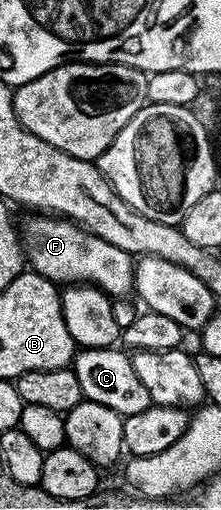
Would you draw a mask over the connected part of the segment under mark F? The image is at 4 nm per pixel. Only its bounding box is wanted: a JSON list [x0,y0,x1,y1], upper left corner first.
[21,215,135,299]

